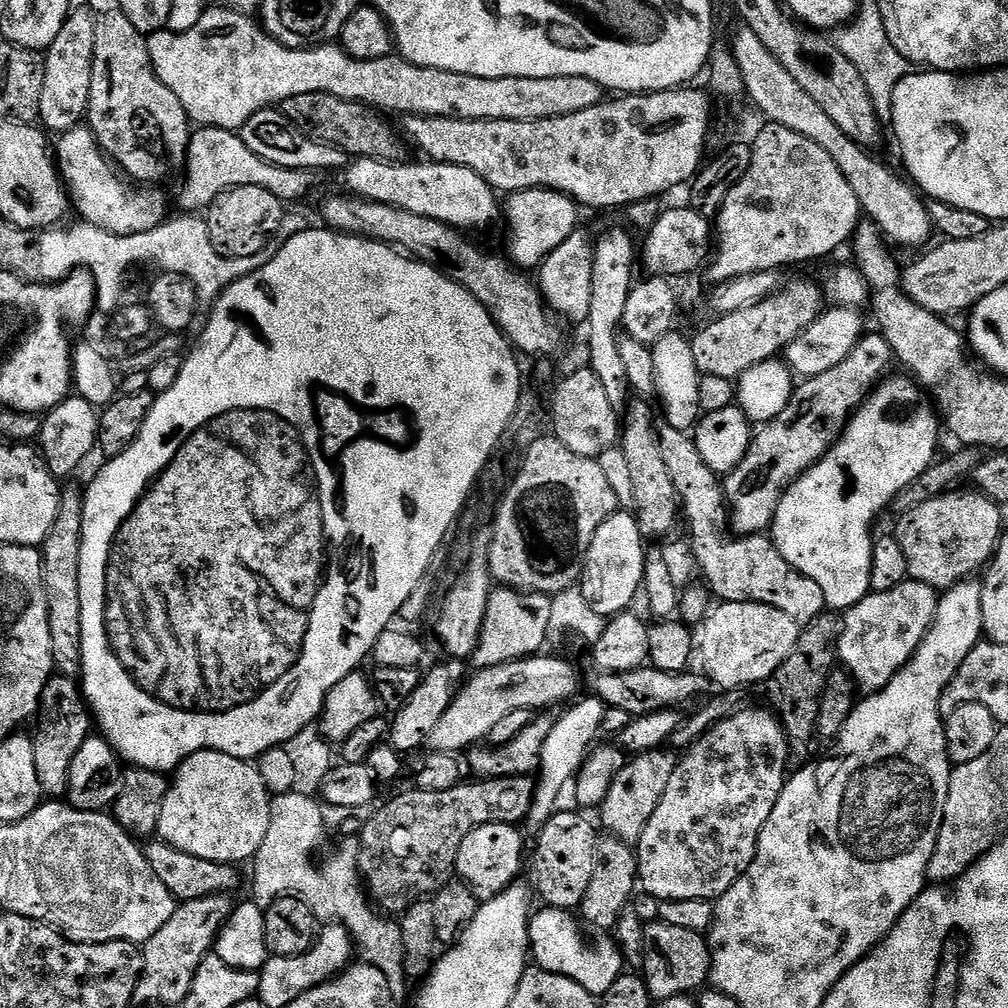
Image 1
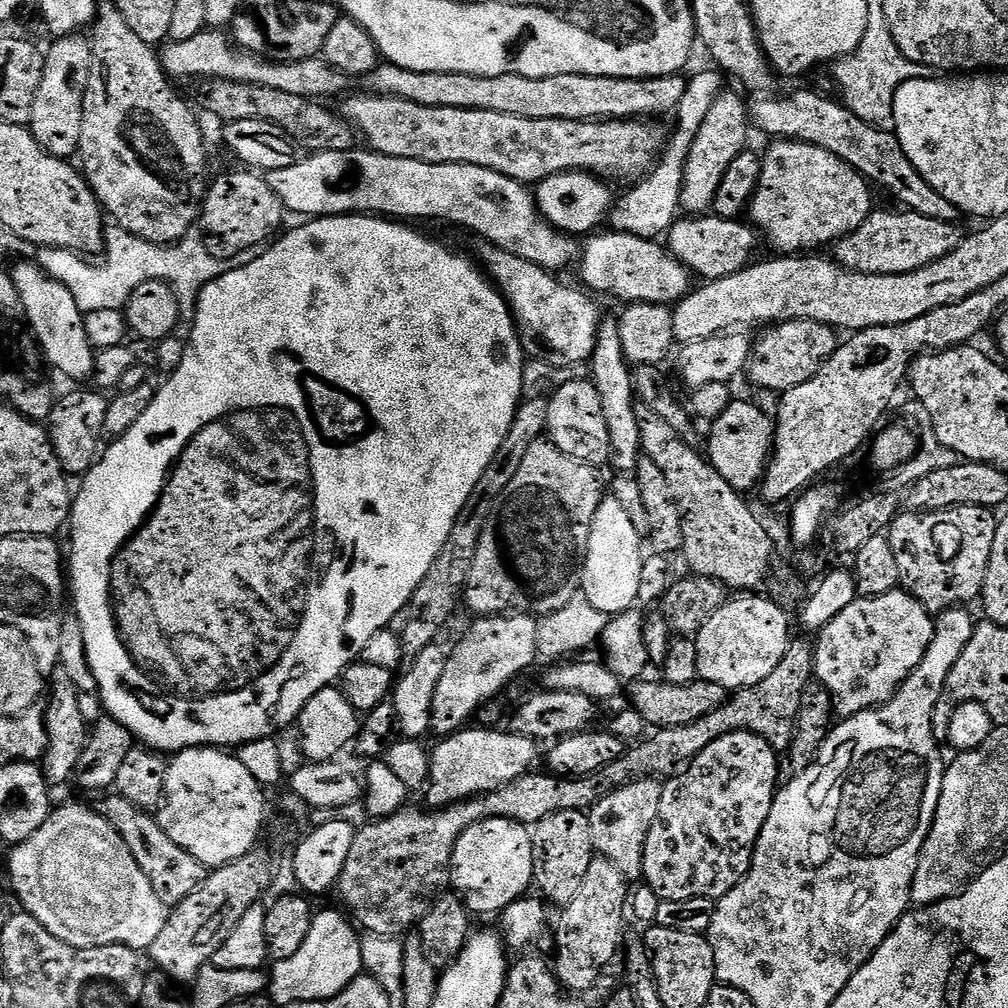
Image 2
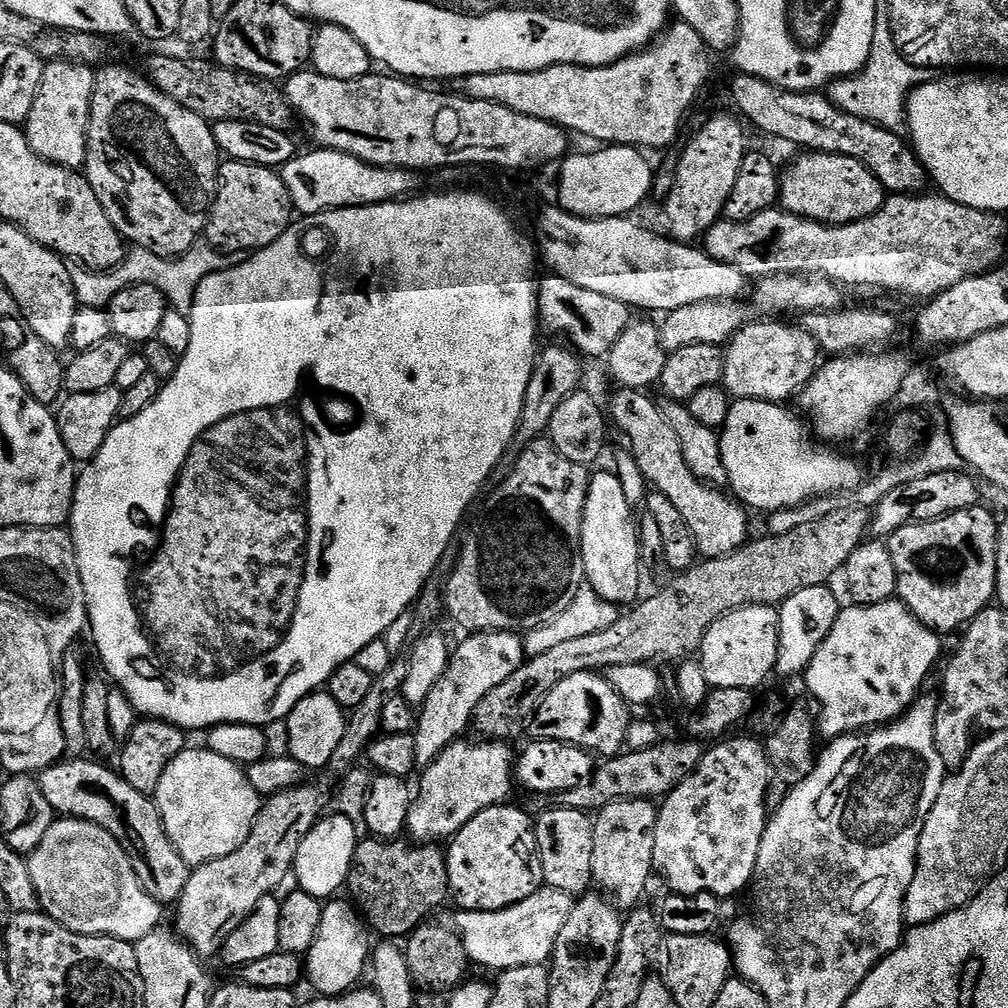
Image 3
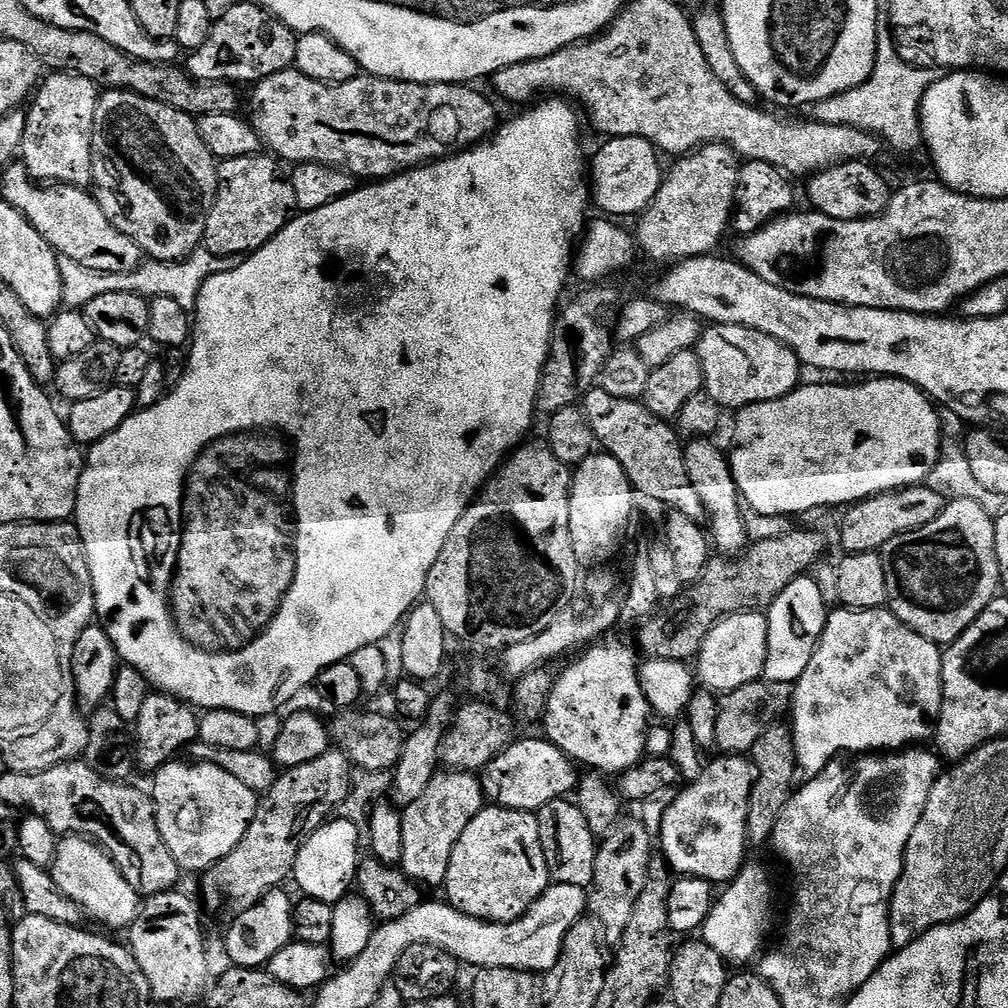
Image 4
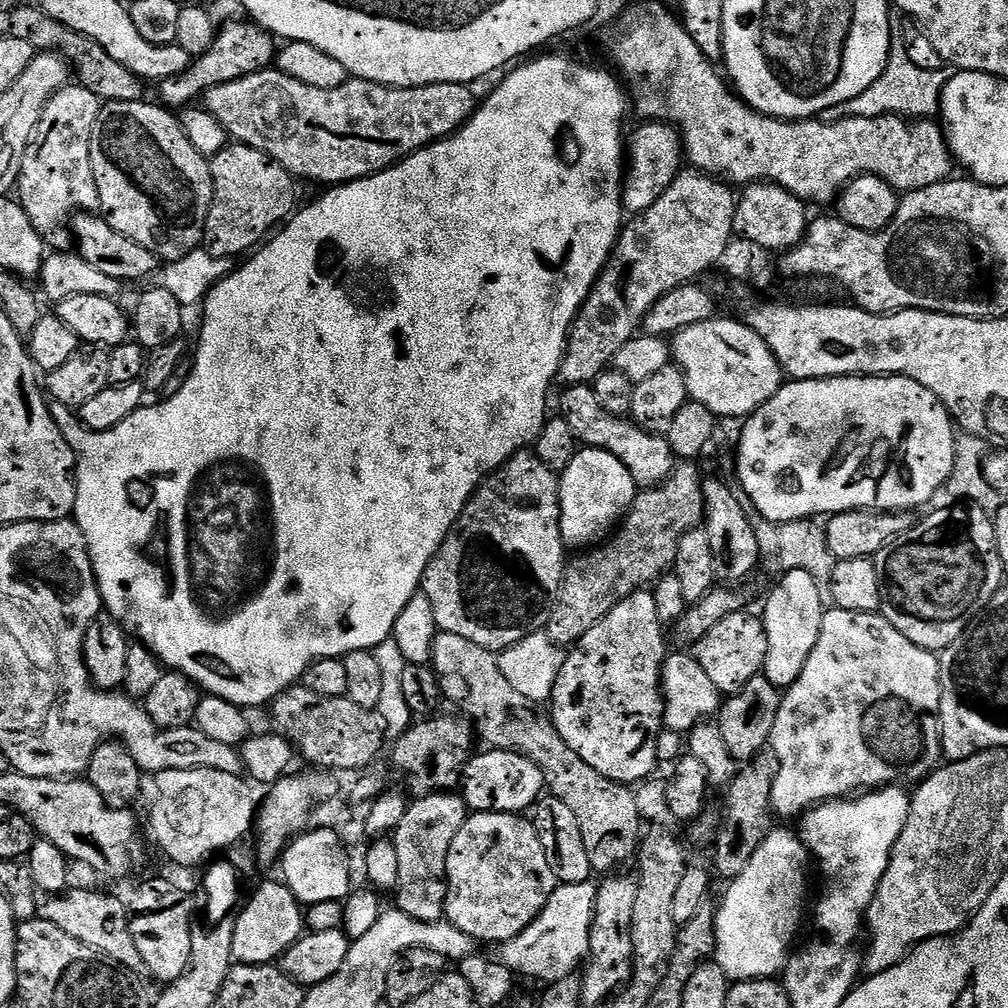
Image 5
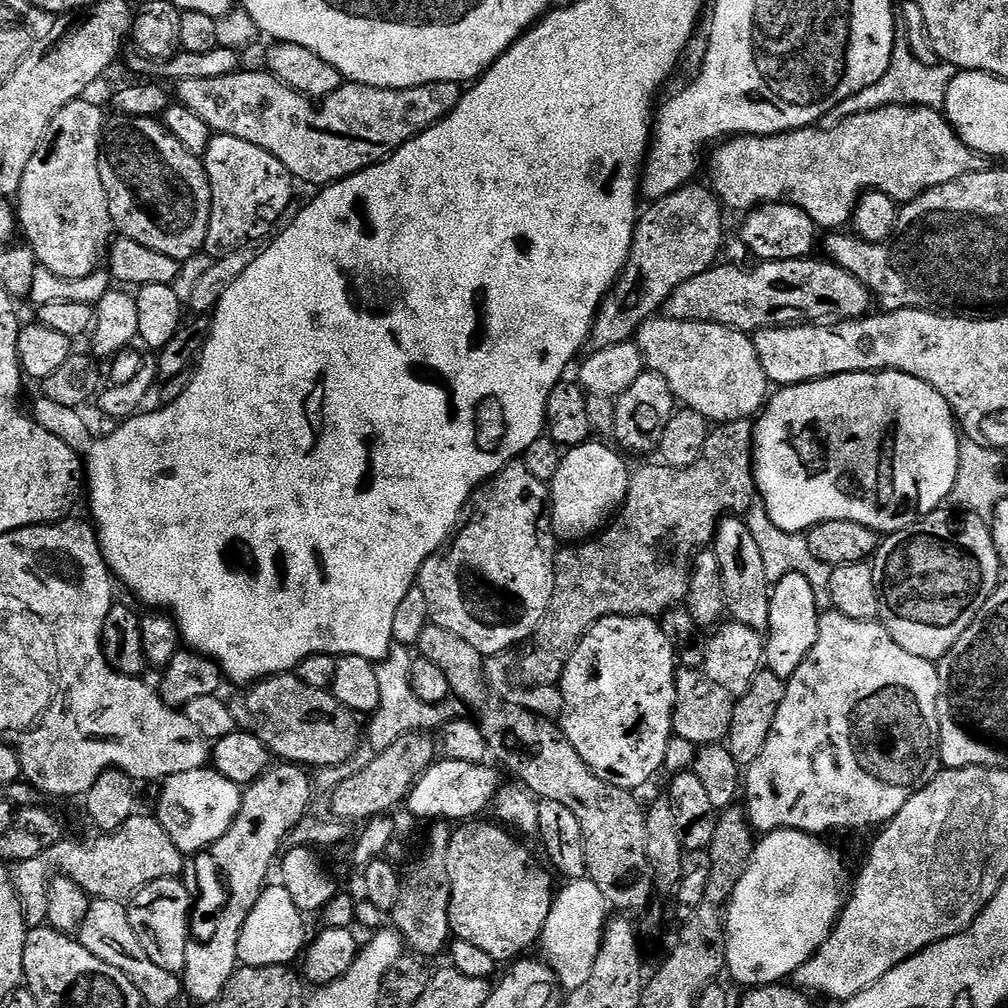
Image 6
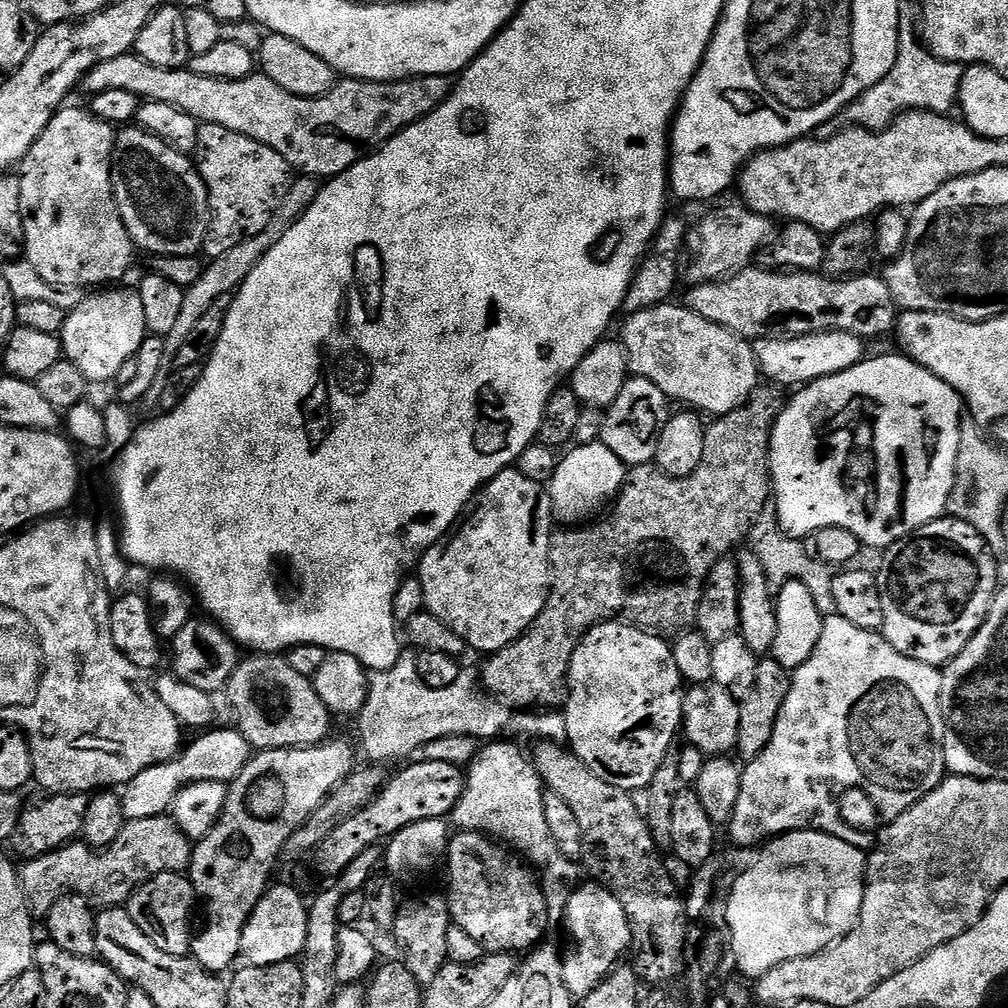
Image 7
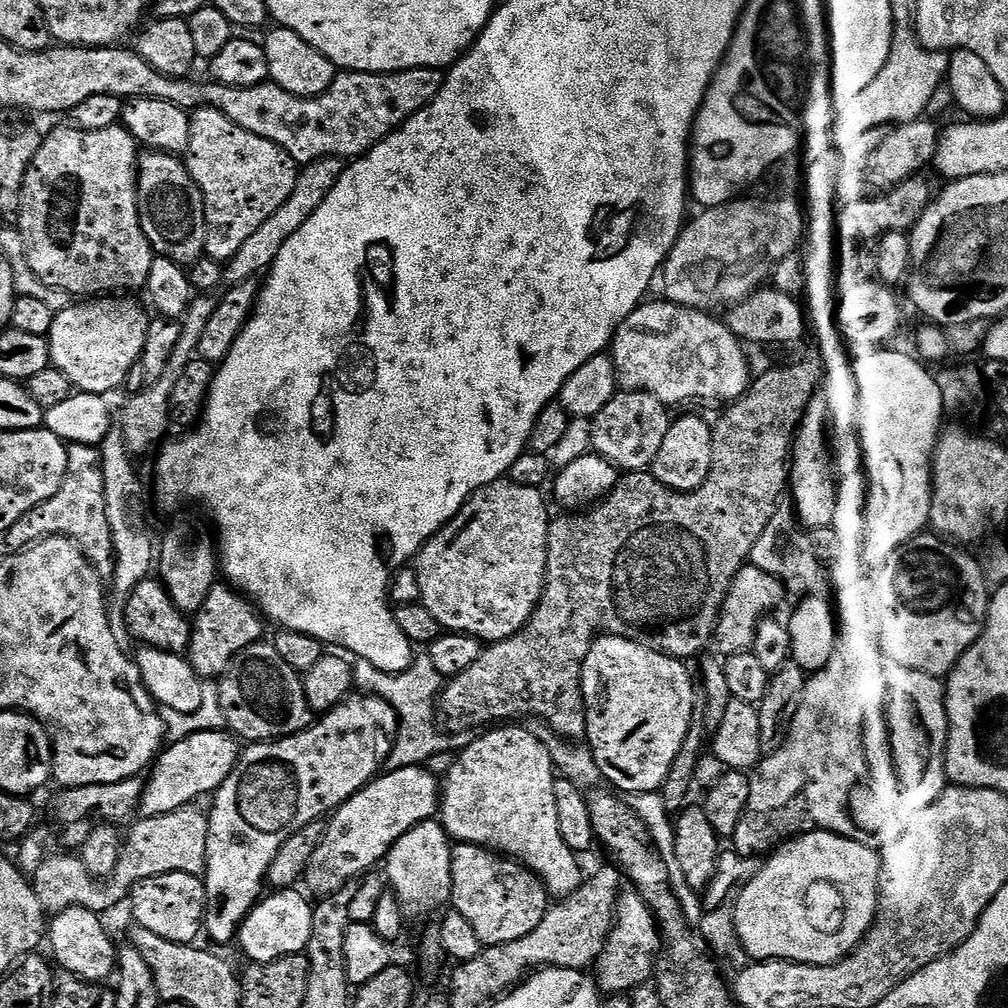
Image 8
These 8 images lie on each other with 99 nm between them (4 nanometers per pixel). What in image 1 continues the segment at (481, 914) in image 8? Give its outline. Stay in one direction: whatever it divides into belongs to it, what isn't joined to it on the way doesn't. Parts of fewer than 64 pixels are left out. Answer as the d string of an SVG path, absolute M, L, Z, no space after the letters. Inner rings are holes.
M487 824L470 830L470 834L462 838L456 876L472 888L478 901L493 900L521 879L520 871L526 868L526 848L524 852L524 836L520 831L515 824Z

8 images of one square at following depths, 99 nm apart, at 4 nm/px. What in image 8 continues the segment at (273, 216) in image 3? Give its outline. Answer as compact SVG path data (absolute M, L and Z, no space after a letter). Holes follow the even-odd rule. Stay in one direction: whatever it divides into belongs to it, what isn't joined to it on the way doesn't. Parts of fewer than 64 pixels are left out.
M197 108L189 115L190 142L187 152L182 159L188 168L190 178L198 186L198 190L204 199L204 217L206 218L206 246L204 256L209 260L227 262L238 254L242 242L270 218L290 198L290 194L296 185L298 165L296 161L286 154L273 140L258 138L258 134L250 134L250 130L242 130L238 122L230 122L222 110L213 108Z

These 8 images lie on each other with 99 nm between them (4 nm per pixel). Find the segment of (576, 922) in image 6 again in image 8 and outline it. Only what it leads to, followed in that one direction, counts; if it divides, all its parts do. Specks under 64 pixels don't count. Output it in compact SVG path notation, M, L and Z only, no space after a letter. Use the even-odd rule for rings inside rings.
M635 890L625 891L615 907L612 932L594 963L599 991L604 994L628 994L631 988L636 988L647 980L649 983L661 944L656 917L648 909L646 902Z

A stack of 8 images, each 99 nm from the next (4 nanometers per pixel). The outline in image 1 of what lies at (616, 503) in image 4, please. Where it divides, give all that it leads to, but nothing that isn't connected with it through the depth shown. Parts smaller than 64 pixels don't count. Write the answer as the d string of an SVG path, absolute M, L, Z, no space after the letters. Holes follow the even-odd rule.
M618 510L594 534L588 557L584 559L582 591L590 606L605 618L613 618L633 606L636 591L641 591L644 582L646 540L641 536L635 515L628 510Z

